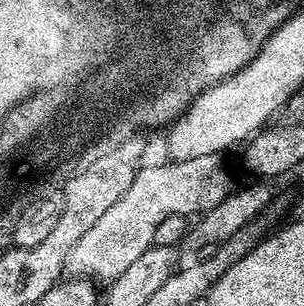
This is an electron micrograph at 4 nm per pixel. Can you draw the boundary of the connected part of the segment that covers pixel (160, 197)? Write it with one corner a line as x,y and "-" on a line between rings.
211,154
198,156
198,160
164,160
161,166
141,165
134,176
134,184
130,184
130,188
126,188
118,201
94,223
94,228
74,244
71,265
80,269
77,271
97,274
103,280
117,278
126,272
142,252
153,246
154,228
158,228
166,216
203,216
228,198
229,191
224,190
224,166
220,161
221,155

